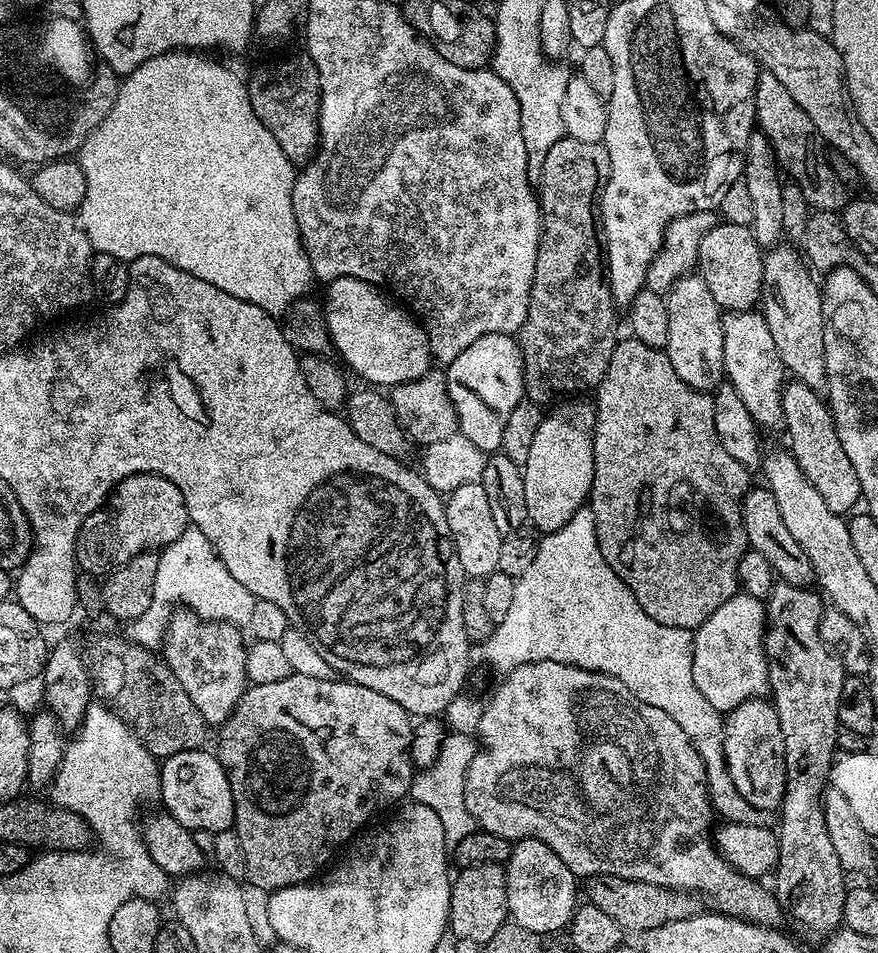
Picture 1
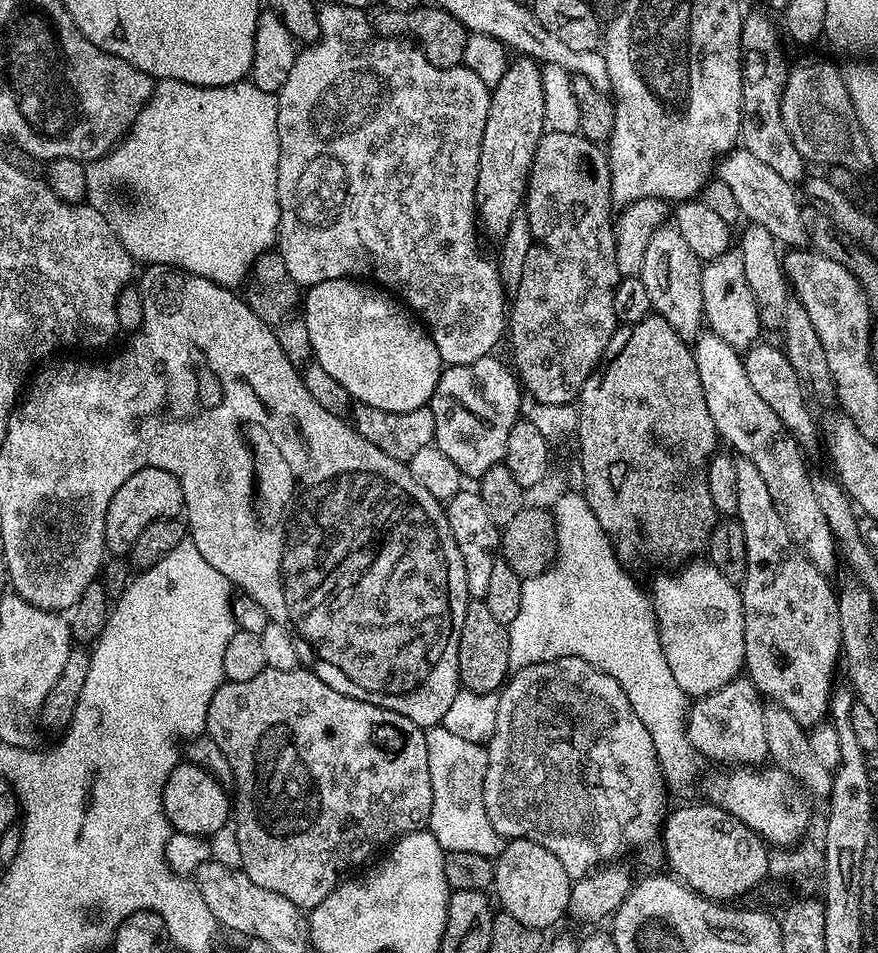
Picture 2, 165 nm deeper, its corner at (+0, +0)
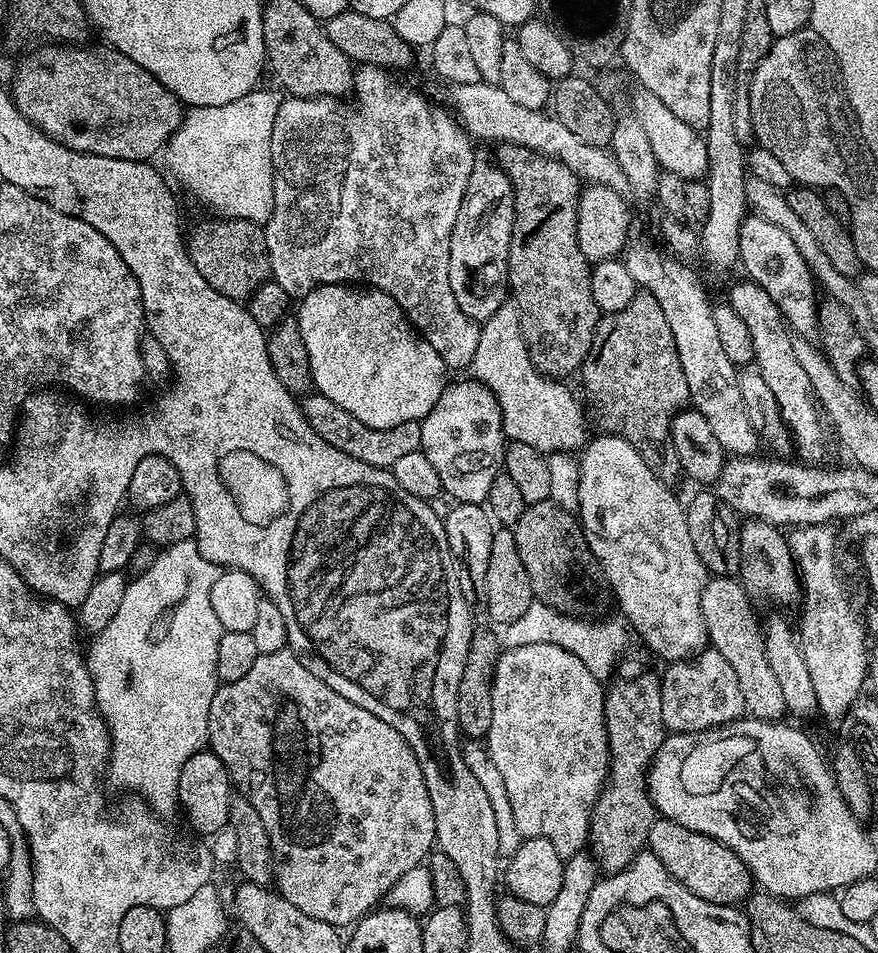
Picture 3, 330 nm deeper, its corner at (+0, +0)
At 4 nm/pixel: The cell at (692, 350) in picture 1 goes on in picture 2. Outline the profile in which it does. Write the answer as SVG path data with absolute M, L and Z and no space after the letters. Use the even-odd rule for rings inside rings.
M665 226L654 230L654 234L650 234L650 242L646 242L646 254L642 258L642 270L639 278L650 293L653 313L666 318L666 322L670 322L670 326L680 335L681 339L687 342L695 341L696 337L701 335L702 325L704 324L704 307L702 306L703 269L704 264L694 254L694 250L690 250L690 246L686 246L682 234L678 234L678 230L674 226Z

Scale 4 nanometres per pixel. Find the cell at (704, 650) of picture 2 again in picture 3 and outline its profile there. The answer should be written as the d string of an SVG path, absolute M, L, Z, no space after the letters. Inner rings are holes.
M600 434L600 437L589 439L579 453L580 477L578 478L578 519L580 527L584 529L584 537L594 554L596 561L600 563L600 569L604 572L604 577L608 579L608 587L614 600L620 603L623 619L630 625L631 631L636 632L644 639L644 644L656 656L661 656L664 662L675 662L687 660L697 656L709 647L708 631L706 622L702 618L702 606L700 605L700 595L704 589L704 583L710 578L710 573L705 568L702 558L698 558L698 550L694 550L694 542L690 542L690 529L686 526L686 508L683 503L676 501L676 496L671 492L669 485L658 475L655 468L644 461L642 454L630 446L621 436L611 434Z

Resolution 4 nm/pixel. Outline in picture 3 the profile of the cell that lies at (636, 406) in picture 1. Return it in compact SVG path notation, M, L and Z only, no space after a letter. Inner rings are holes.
M638 290L634 298L623 309L601 315L600 325L596 327L594 342L586 354L578 376L584 379L584 388L592 395L592 404L596 407L596 416L605 433L621 436L651 468L665 481L672 482L681 475L678 454L672 448L670 429L677 412L689 407L686 374L682 374L682 358L678 358L678 346L674 346L674 334L666 323L666 313L658 306L658 298L652 292Z

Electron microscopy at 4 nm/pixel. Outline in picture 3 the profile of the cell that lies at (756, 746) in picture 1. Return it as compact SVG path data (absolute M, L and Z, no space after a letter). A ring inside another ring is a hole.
M705 650L687 660L669 663L665 668L668 669L660 676L662 722L669 733L705 732L745 715L738 678L722 654Z

